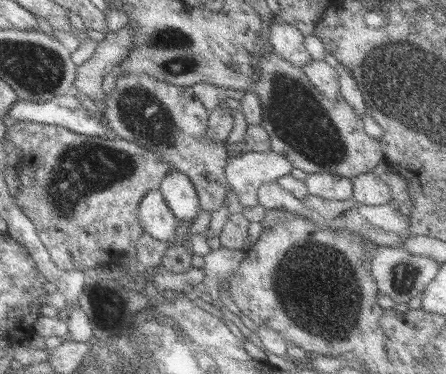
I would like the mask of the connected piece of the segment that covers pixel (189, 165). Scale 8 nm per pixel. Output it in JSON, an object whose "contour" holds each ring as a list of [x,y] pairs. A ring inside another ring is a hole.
{"contour":[[[143,73],[126,75],[116,74],[116,84],[109,93],[104,93],[106,105],[102,116],[114,135],[122,140],[133,142],[140,148],[155,152],[163,161],[173,169],[185,174],[190,179],[197,194],[198,204],[203,211],[213,212],[223,207],[225,192],[228,185],[224,178],[224,165],[228,160],[223,143],[213,143],[207,136],[208,112],[193,95],[190,86],[177,86],[157,81]]]}

